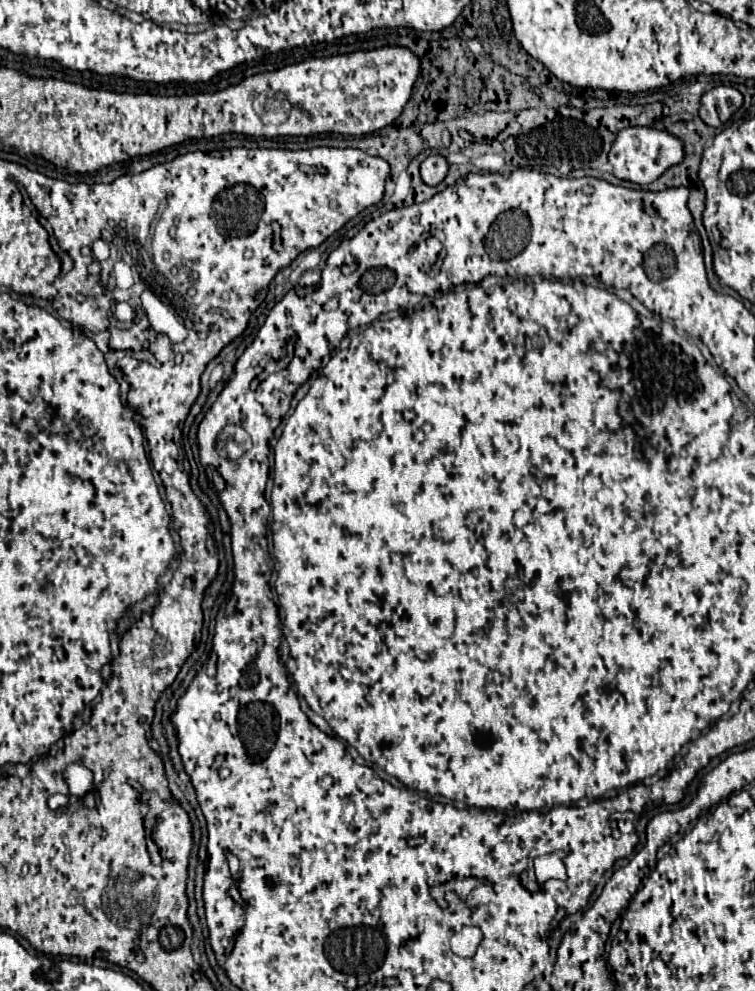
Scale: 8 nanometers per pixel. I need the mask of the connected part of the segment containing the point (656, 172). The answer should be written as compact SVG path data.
M629 126L617 134L609 150L609 162L613 164L613 174L617 178L629 180L635 184L649 184L649 182L655 182L667 168L683 162L683 142L679 142L679 138L675 138L675 134L667 130Z

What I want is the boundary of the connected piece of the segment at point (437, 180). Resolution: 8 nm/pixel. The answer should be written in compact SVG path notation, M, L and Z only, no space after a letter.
M435 154L435 156L427 156L423 162L421 162L421 180L427 184L427 186L437 186L443 182L443 178L447 176L447 170L449 170L449 164L443 156Z

